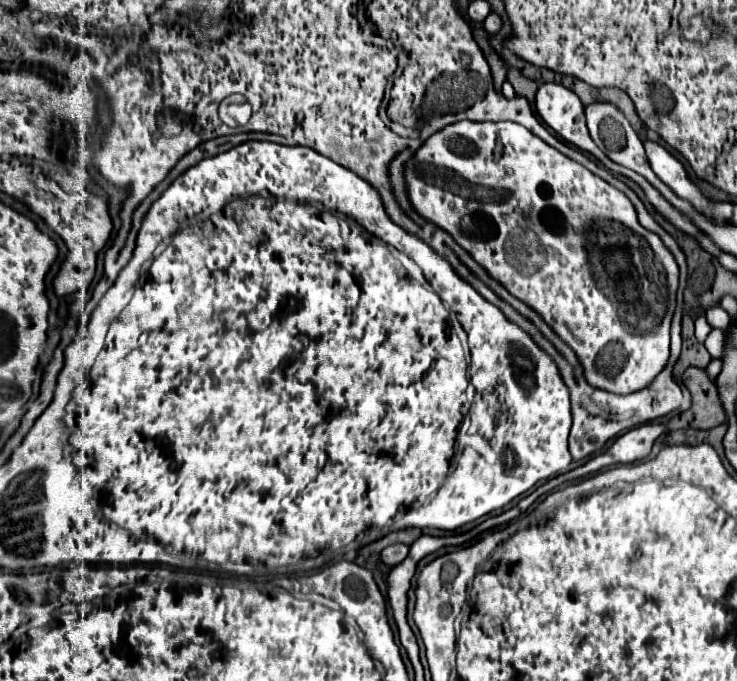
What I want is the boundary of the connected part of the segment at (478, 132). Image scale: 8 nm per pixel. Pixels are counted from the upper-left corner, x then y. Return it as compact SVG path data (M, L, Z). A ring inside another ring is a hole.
M485 90L485 98L477 98L477 102L469 106L469 110L461 110L457 118L449 118L449 124L451 126L445 126L443 130L433 134L405 166L411 204L423 218L437 224L437 226L429 224L429 230L423 230L423 236L433 248L439 248L439 244L447 244L455 250L459 260L467 258L463 254L467 250L511 294L515 294L519 300L535 308L543 316L543 320L579 356L583 366L579 364L577 356L573 356L571 348L567 348L559 340L559 350L569 358L569 362L575 368L575 376L581 386L581 406L585 406L585 414L573 414L573 426L569 436L569 452L573 460L583 460L591 456L593 452L601 450L607 440L619 436L621 432L627 432L629 428L635 428L639 424L645 424L649 420L655 420L659 416L677 410L683 394L681 388L675 384L671 370L679 358L681 340L677 334L673 334L671 356L669 356L669 326L675 310L679 270L671 252L663 246L663 242L653 232L645 230L639 224L637 212L631 204L635 202L637 194L621 180L613 178L611 172L603 168L599 162L587 158L581 150L561 142L543 124L539 124L527 98L523 96L515 96L507 100L495 90ZM515 228L535 232L535 238L539 240L543 250L543 262L519 262L523 270L517 268L519 266L517 262L507 262L505 240Z

